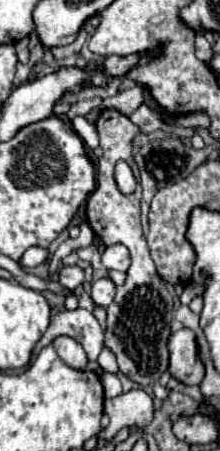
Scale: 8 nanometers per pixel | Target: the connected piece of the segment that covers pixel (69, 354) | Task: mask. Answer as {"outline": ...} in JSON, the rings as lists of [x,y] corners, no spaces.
{"outline":[[[57,337],[53,341],[53,347],[57,351],[57,355],[61,357],[61,361],[73,369],[85,369],[87,365],[87,355],[83,351],[83,347],[69,337]]]}

